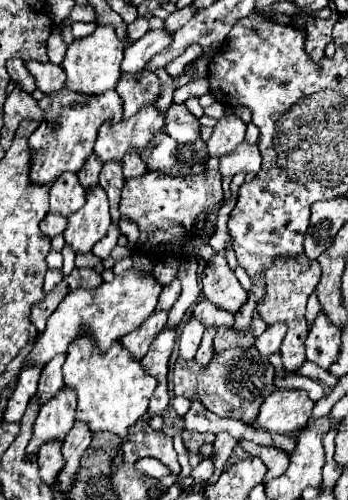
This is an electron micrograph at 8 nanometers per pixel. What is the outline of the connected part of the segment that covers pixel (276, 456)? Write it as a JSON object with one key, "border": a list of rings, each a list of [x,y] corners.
{"border":[[[239,441],[239,447],[247,453],[251,453],[253,457],[259,457],[267,465],[269,471],[267,471],[263,483],[269,483],[271,479],[281,477],[281,473],[285,473],[287,465],[289,465],[289,455],[285,455],[281,449],[261,447],[261,445],[255,445],[253,441]]]}

